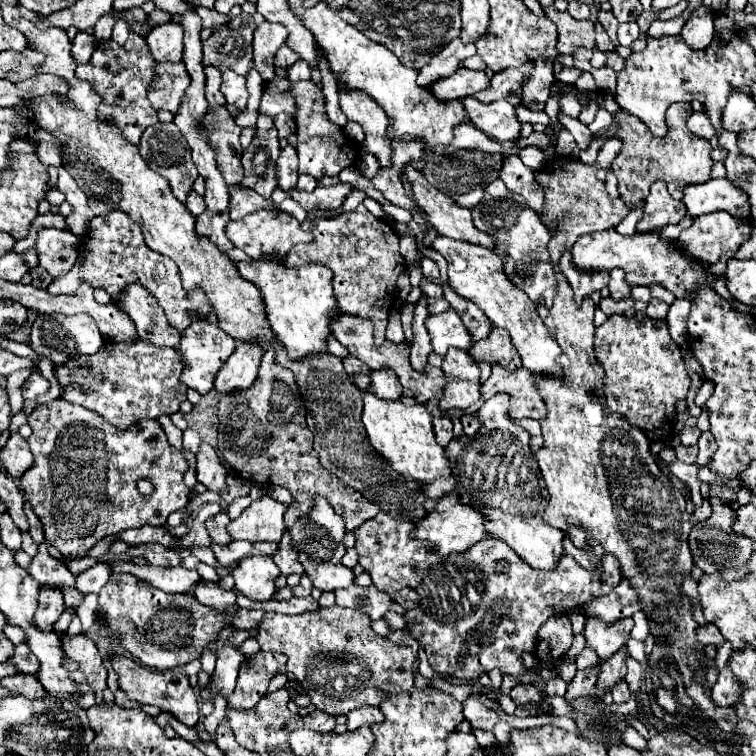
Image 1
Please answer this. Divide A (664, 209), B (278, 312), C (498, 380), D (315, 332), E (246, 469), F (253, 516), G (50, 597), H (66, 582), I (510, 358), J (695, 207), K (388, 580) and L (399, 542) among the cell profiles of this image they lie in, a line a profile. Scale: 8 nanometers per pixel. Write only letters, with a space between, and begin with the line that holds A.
A
B D
C
E
F
G
H
I
J
K L

